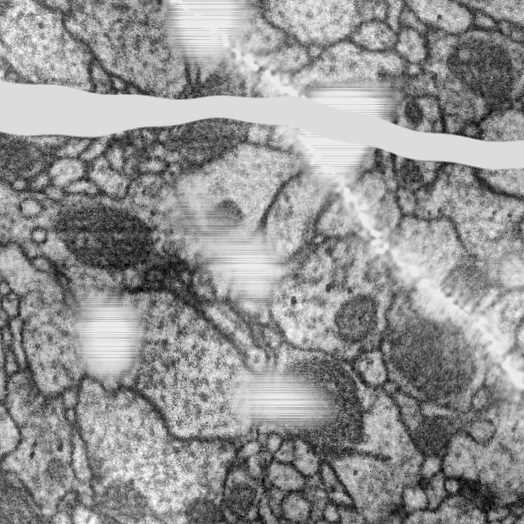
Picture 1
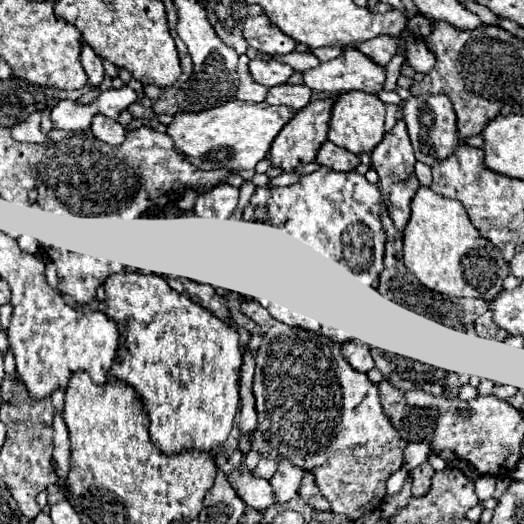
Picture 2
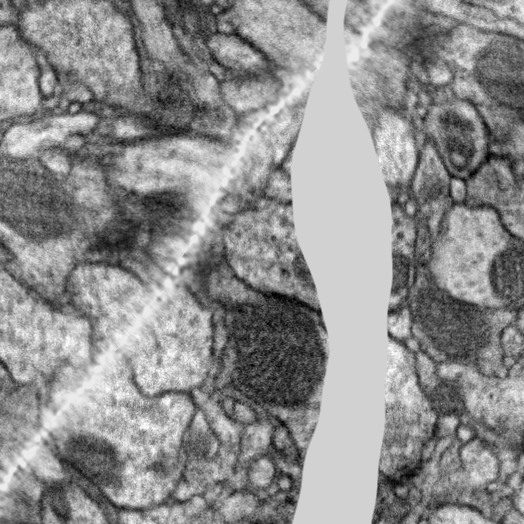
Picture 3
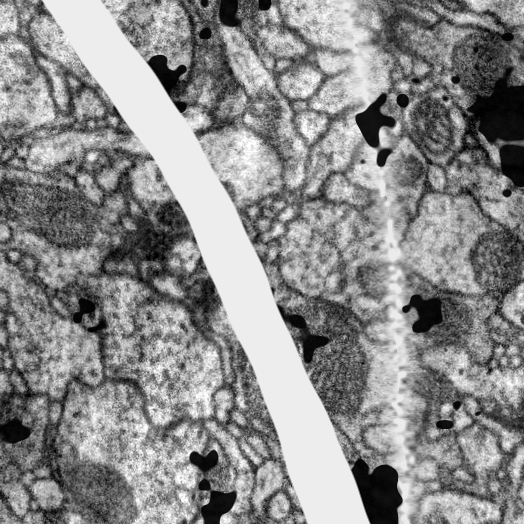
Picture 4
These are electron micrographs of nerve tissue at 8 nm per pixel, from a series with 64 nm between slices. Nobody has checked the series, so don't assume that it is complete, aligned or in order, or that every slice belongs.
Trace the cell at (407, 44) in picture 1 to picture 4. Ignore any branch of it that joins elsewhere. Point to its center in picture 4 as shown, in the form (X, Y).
(422, 68)

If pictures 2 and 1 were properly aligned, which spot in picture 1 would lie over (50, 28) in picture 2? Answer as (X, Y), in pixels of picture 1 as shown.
(56, 36)

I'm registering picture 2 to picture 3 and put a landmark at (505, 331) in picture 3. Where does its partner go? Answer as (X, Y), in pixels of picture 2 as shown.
(477, 322)

